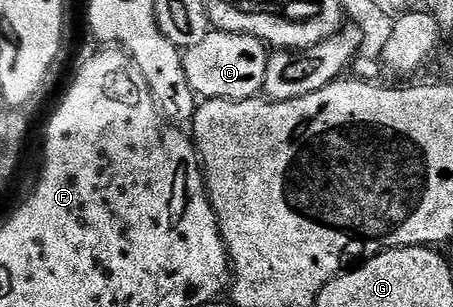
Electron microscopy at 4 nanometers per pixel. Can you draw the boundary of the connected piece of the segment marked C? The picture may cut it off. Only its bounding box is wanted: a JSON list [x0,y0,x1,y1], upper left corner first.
[182,31,270,101]

